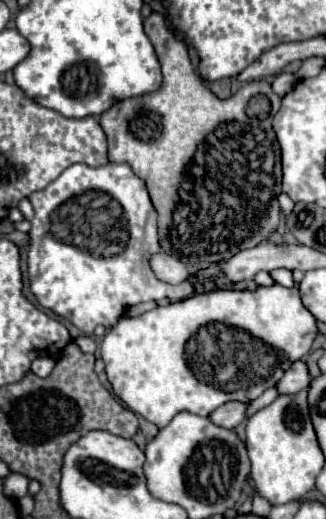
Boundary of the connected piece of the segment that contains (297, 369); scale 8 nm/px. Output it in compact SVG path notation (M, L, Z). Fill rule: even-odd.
M295 361L277 383L279 395L295 395L307 387L309 387L309 369L303 361Z

